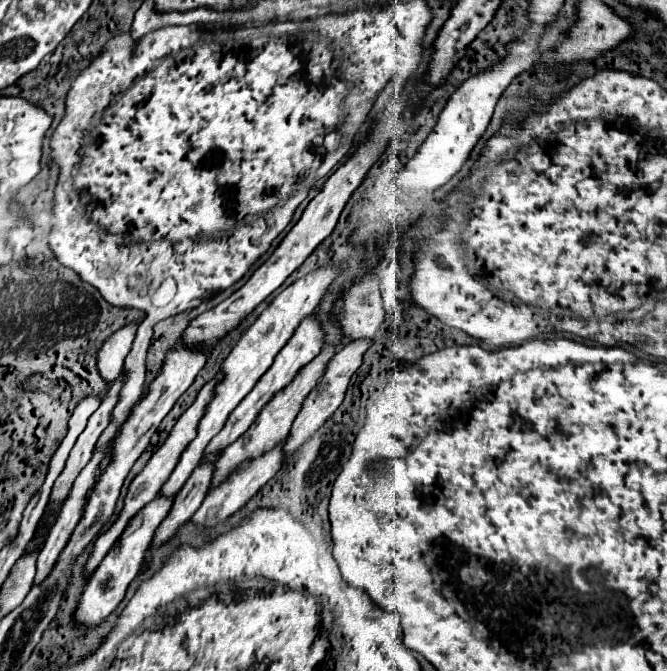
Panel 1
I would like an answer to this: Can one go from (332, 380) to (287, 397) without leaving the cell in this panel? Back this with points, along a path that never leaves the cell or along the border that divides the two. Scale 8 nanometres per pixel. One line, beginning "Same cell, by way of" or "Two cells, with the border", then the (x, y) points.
Two cells, with the border (287, 439), (295, 417), (298, 416), (302, 409), (306, 396), (316, 387), (320, 378), (324, 375), (330, 360), (338, 352)

